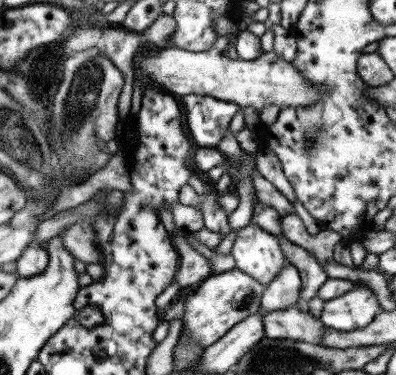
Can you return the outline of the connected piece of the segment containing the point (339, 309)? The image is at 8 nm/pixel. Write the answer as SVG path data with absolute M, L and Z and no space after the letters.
M357 283L348 292L328 299L318 318L325 328L349 332L368 325L380 310L373 291Z

